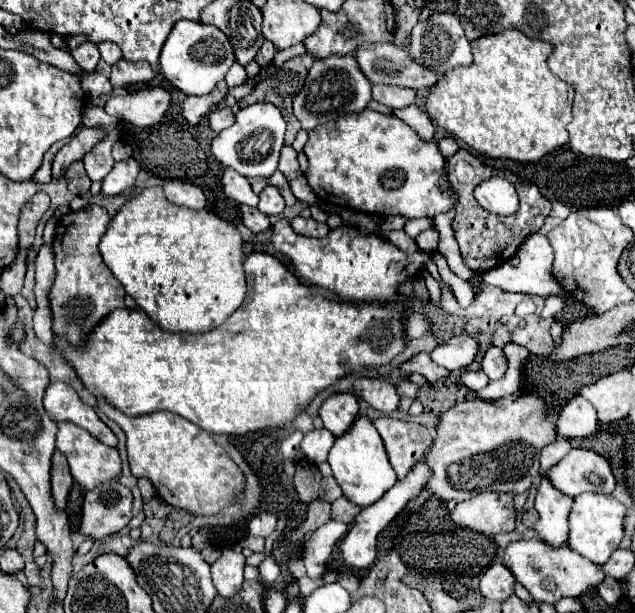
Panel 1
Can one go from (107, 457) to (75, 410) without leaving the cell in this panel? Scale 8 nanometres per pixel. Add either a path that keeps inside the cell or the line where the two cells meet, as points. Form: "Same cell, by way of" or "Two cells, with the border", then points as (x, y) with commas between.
Two cells, with the border (57, 424), (72, 422), (72, 424), (81, 426), (84, 430), (90, 432), (102, 444), (116, 447)

